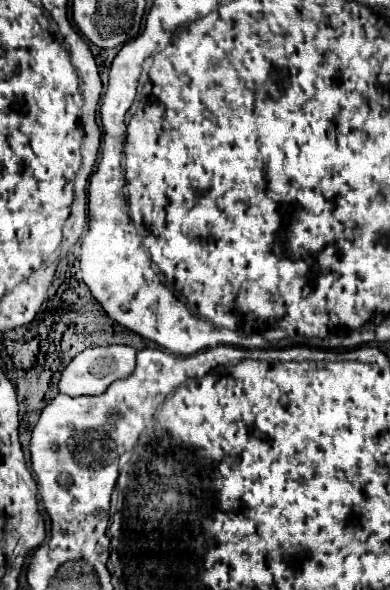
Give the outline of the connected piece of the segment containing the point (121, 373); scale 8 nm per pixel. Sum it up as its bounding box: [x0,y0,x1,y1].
[60,346,136,396]

